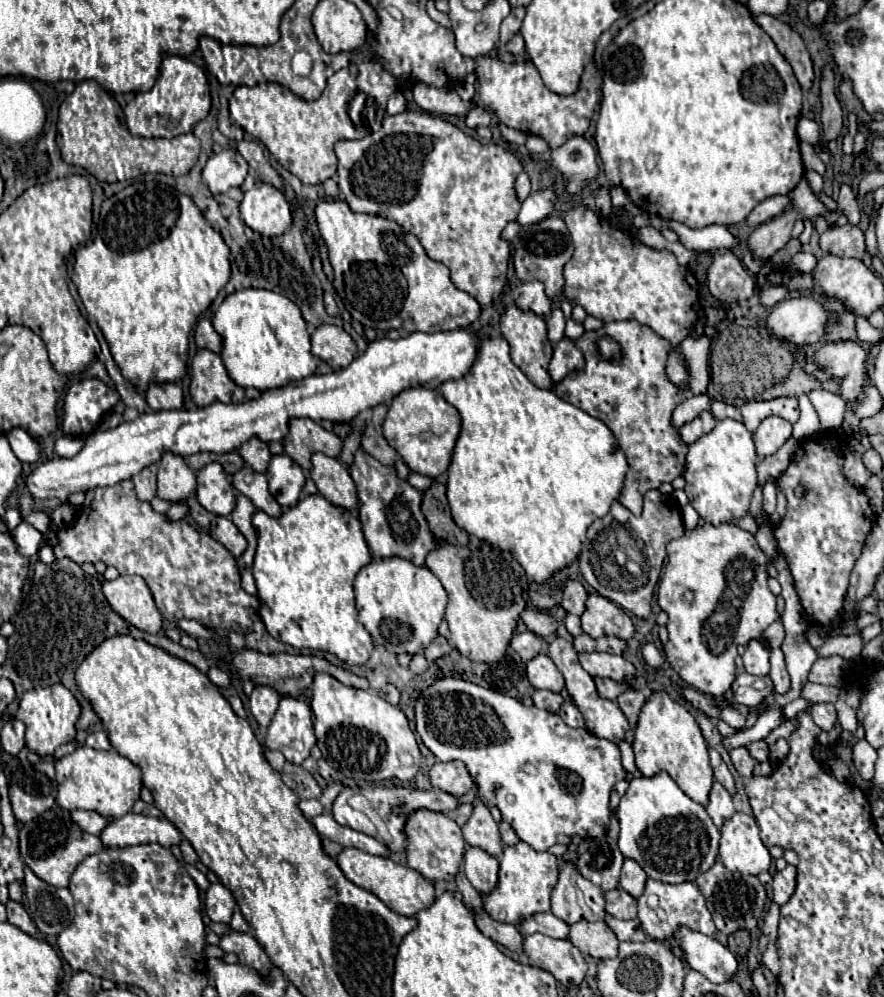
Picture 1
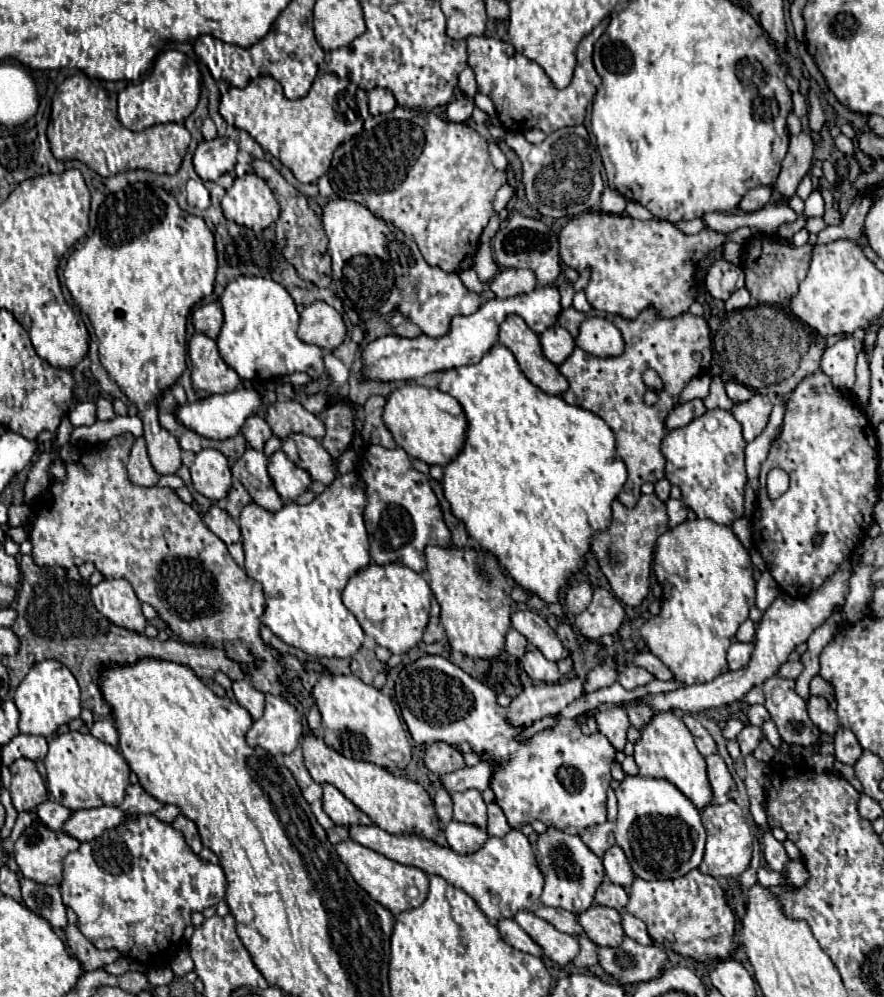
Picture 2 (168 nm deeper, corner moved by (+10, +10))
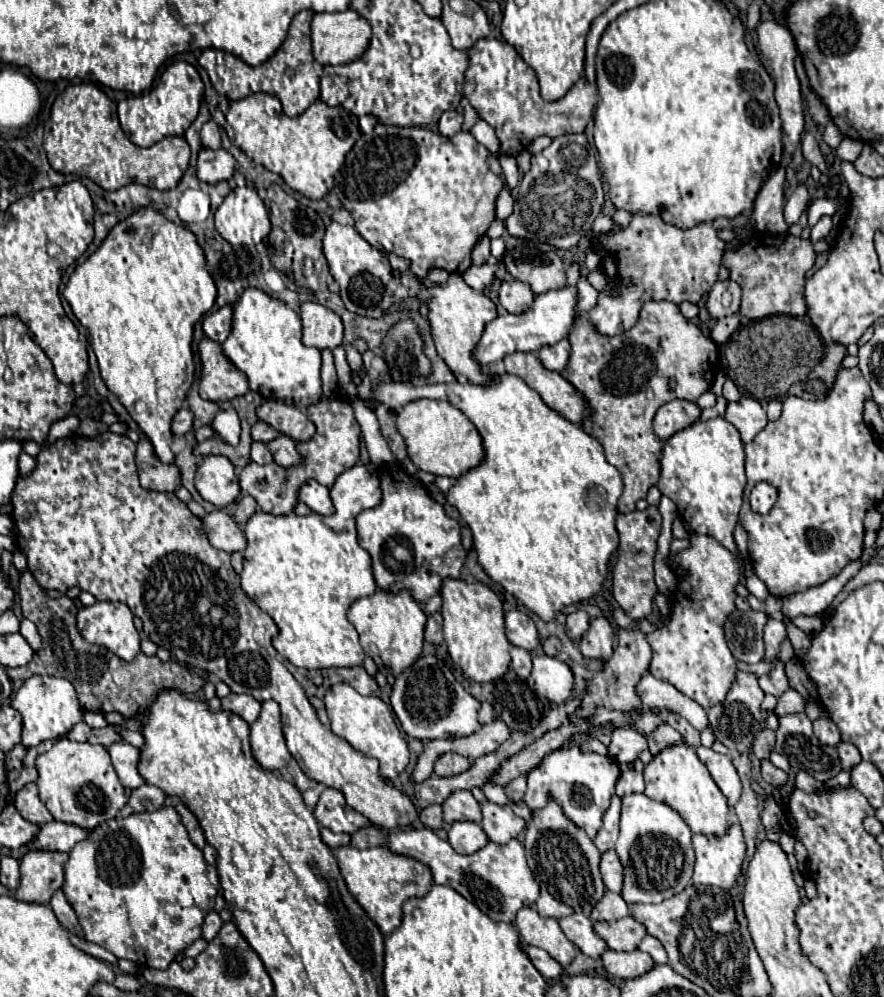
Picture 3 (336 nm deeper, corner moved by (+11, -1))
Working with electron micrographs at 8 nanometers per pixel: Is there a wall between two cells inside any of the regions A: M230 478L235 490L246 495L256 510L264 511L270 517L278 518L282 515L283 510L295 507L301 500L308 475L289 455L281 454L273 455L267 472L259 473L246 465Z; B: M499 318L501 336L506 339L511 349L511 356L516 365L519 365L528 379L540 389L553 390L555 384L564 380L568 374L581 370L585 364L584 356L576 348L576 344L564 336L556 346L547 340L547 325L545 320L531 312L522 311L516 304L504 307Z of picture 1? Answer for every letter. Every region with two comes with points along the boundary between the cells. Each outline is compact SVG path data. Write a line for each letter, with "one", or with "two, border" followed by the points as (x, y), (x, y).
A: two, border (267, 472), (269, 492), (283, 509)
B: two, border (553, 346), (551, 356), (548, 359), (547, 371), (554, 384)

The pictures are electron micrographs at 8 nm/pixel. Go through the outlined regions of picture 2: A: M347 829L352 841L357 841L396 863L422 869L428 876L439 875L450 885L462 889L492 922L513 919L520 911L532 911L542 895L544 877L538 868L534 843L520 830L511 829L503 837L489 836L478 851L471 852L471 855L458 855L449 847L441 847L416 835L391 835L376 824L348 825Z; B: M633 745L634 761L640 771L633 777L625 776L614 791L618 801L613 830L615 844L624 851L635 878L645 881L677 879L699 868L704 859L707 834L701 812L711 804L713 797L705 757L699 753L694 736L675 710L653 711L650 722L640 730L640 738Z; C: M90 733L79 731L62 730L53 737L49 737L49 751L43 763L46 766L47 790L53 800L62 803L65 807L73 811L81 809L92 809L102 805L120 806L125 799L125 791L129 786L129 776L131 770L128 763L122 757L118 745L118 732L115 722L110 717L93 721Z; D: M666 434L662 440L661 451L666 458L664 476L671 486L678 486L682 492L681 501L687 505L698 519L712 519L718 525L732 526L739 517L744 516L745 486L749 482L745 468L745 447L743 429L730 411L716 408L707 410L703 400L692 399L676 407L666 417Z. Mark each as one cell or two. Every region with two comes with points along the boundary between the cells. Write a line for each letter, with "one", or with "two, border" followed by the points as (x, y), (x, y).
A: one
B: two, border (639, 774), (669, 780), (700, 812)
C: two, border (89, 734), (103, 741), (116, 748)
D: two, border (707, 410), (684, 426), (674, 428), (668, 432)

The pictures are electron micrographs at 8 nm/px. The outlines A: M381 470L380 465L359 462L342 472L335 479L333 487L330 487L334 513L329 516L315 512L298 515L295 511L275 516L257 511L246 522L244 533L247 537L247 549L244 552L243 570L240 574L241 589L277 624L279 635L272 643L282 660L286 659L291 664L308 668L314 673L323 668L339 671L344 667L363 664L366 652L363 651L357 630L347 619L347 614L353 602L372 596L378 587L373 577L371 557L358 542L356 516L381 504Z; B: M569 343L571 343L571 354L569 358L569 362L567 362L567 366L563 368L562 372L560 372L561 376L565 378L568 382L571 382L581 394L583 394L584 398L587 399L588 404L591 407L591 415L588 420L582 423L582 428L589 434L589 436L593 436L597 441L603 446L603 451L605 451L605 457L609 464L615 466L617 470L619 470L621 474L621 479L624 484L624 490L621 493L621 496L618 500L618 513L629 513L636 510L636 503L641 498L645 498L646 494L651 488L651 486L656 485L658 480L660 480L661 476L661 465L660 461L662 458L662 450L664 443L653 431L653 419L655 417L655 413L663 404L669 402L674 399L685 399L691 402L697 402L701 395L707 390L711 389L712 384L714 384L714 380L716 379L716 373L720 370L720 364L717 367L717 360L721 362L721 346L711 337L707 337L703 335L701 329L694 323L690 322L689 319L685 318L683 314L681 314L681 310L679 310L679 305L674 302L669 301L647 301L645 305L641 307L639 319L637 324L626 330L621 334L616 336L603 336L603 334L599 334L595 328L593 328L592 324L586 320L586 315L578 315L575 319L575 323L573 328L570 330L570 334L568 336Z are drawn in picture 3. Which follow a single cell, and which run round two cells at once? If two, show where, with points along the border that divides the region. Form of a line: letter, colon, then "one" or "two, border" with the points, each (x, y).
A: one
B: one

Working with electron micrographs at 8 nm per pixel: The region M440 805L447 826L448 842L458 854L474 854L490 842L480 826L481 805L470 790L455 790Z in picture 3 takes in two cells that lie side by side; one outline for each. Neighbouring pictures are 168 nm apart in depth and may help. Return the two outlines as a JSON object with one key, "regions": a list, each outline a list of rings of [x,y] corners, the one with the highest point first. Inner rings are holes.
{"regions":[[[[455,790],[440,805],[445,826],[465,820],[477,824],[482,822],[481,805],[470,790]]],[[[468,820],[453,822],[447,826],[447,831],[448,842],[458,854],[474,854],[490,842],[483,828],[476,822],[468,822]]]]}

